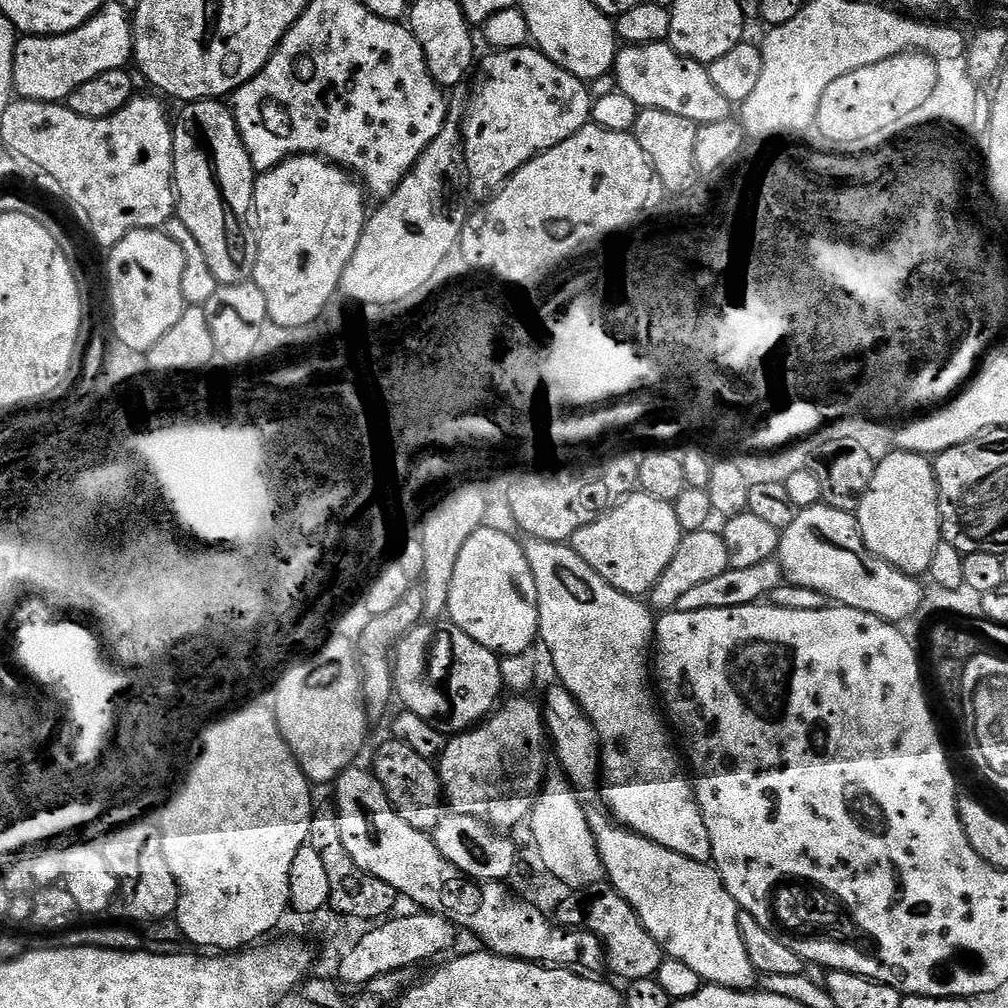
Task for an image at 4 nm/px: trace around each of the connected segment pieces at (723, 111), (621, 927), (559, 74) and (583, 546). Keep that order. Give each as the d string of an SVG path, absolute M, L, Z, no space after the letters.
M667 42L621 47L616 54L614 75L617 89L629 98L634 98L641 109L666 110L698 126L717 124L729 119L734 112L734 104L714 87L714 82L710 82L707 67L697 60L678 55Z
M607 882L591 884L567 893L568 897L556 908L554 919L564 928L592 932L604 946L606 964L613 968L624 982L653 978L665 960L664 950L642 926L638 914L622 894Z
M535 46L501 48L484 60L484 81L476 88L472 104L467 105L462 121L462 164L466 176L472 179L472 192L476 196L491 197L500 191L508 179L535 156L566 142L589 123L592 115L593 95L589 85L562 66L558 66Z
M637 490L590 526L582 526L572 535L570 546L610 586L628 596L644 598L678 554L681 535L672 501Z

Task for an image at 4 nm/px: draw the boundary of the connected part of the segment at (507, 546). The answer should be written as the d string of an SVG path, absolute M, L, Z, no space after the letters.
M481 526L474 534L470 534L470 538L466 538L466 546L462 546L458 554L458 562L454 562L454 578L450 578L446 616L451 623L457 624L463 632L470 634L474 642L486 646L501 657L525 655L531 649L528 647L534 642L537 643L540 611L538 586L534 582L530 562L526 562L524 544L500 528Z

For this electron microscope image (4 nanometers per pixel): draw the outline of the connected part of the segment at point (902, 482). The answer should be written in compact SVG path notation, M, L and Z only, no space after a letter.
M892 450L889 456L880 456L874 478L870 478L870 486L856 507L854 513L860 533L872 553L895 568L901 568L909 576L923 577L927 573L930 562L934 562L934 550L942 542L940 534L940 495L936 481L936 469L933 461L927 456L919 456L913 452Z

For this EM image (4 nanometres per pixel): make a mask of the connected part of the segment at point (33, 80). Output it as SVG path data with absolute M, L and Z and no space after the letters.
M105 2L82 26L57 36L29 36L17 39L12 86L21 100L64 102L82 82L106 74L106 70L127 69L133 59L133 17L118 2Z

